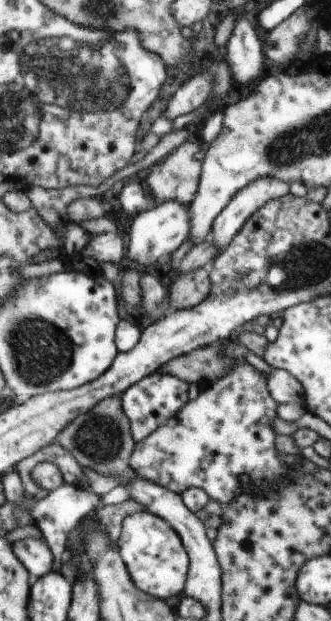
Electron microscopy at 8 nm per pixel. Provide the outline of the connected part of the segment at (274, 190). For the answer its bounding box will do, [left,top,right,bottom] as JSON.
[212,178,288,253]

